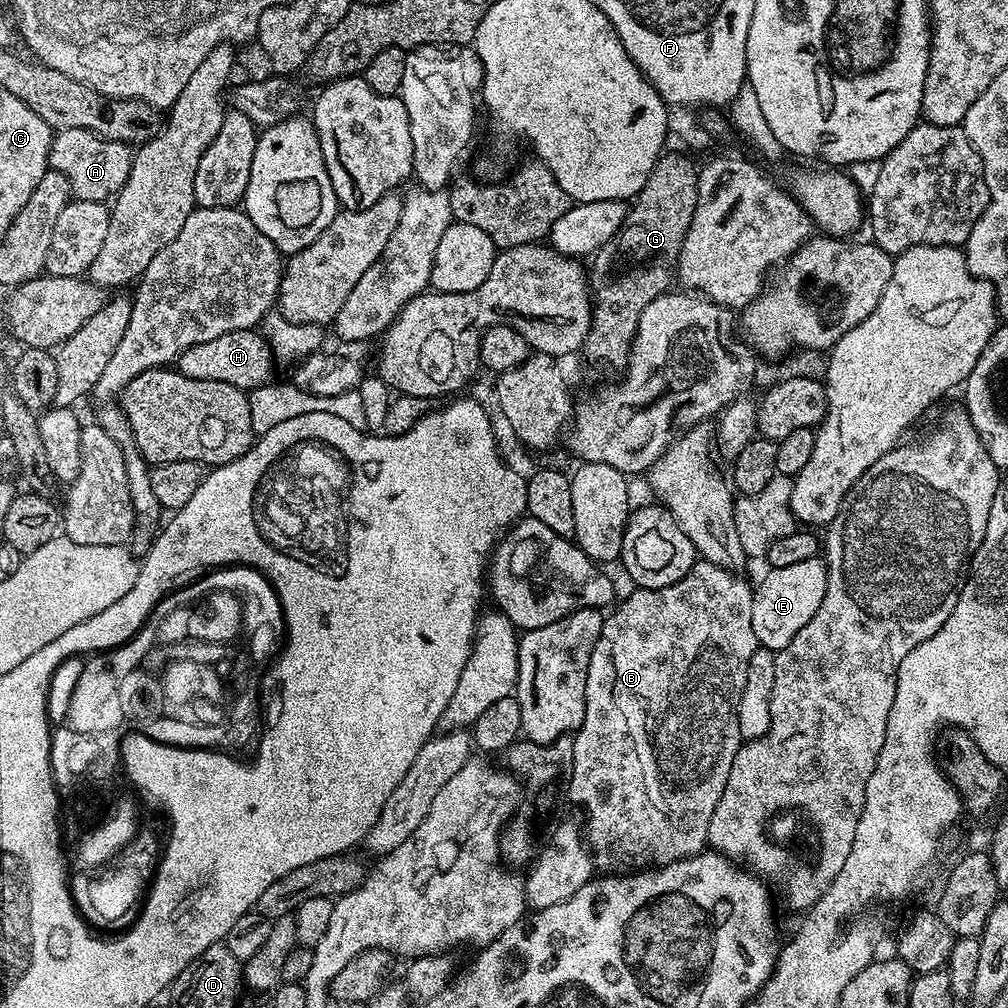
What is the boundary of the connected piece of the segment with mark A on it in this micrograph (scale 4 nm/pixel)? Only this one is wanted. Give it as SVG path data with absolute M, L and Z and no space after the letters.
M61 128L53 135L48 163L51 171L67 178L69 193L75 199L108 202L130 178L133 155L133 149L122 142L104 140L90 130Z

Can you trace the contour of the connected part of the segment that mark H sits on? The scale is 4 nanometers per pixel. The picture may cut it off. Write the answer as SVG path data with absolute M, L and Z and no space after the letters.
M248 329L231 331L229 334L222 334L221 338L212 338L209 342L191 347L177 359L176 368L184 377L199 381L230 382L249 392L273 379L274 363L276 358L263 333Z

